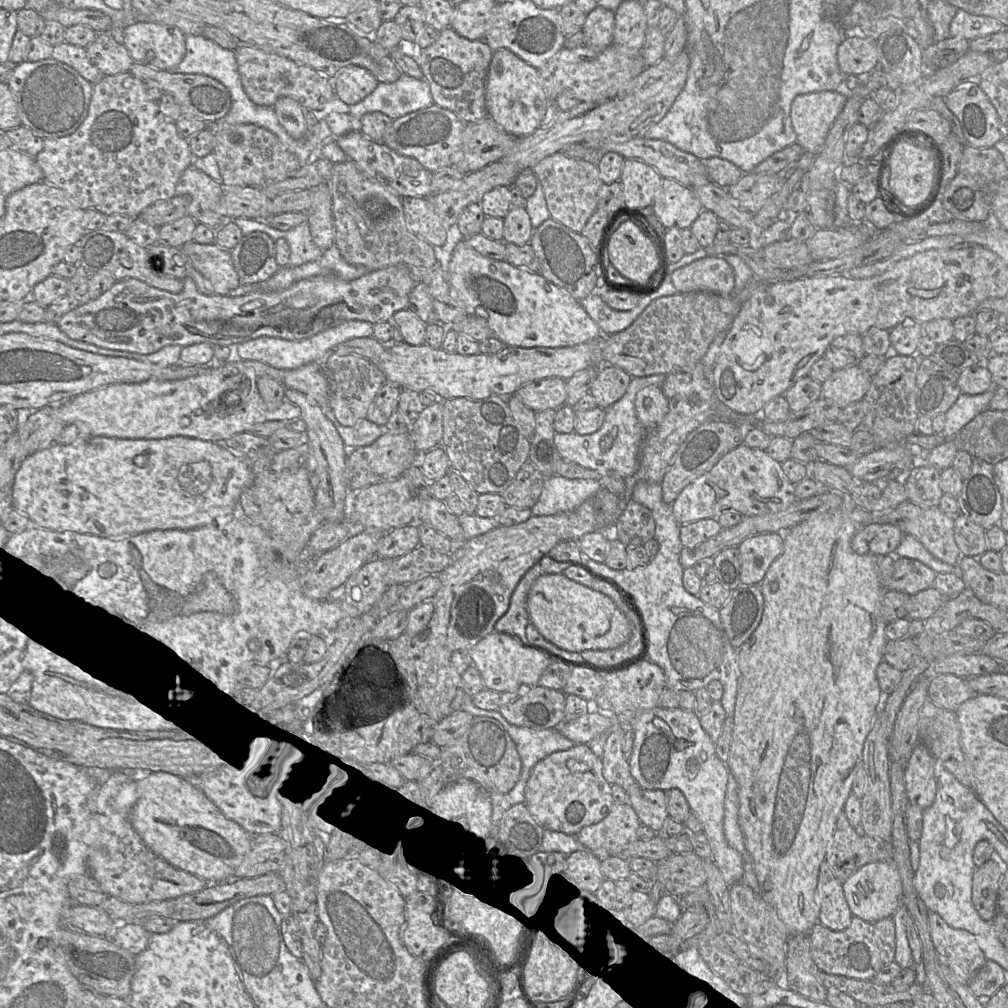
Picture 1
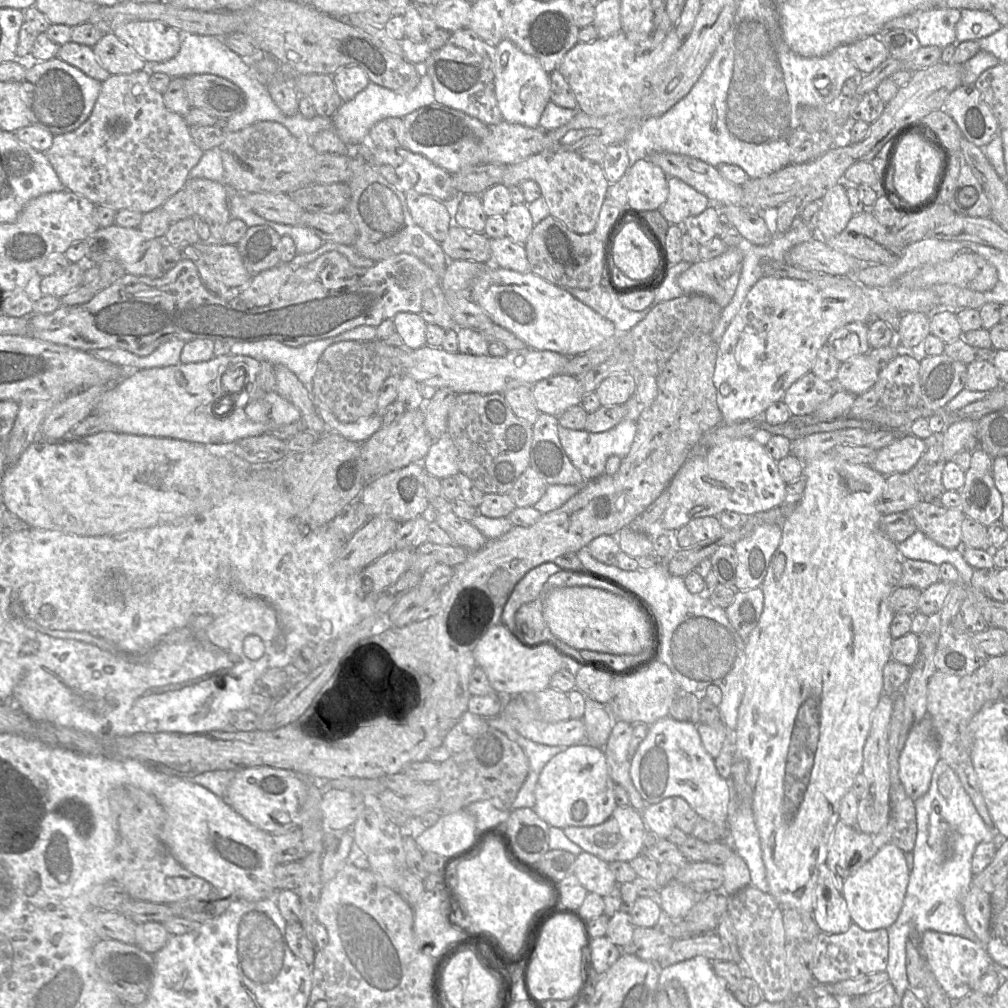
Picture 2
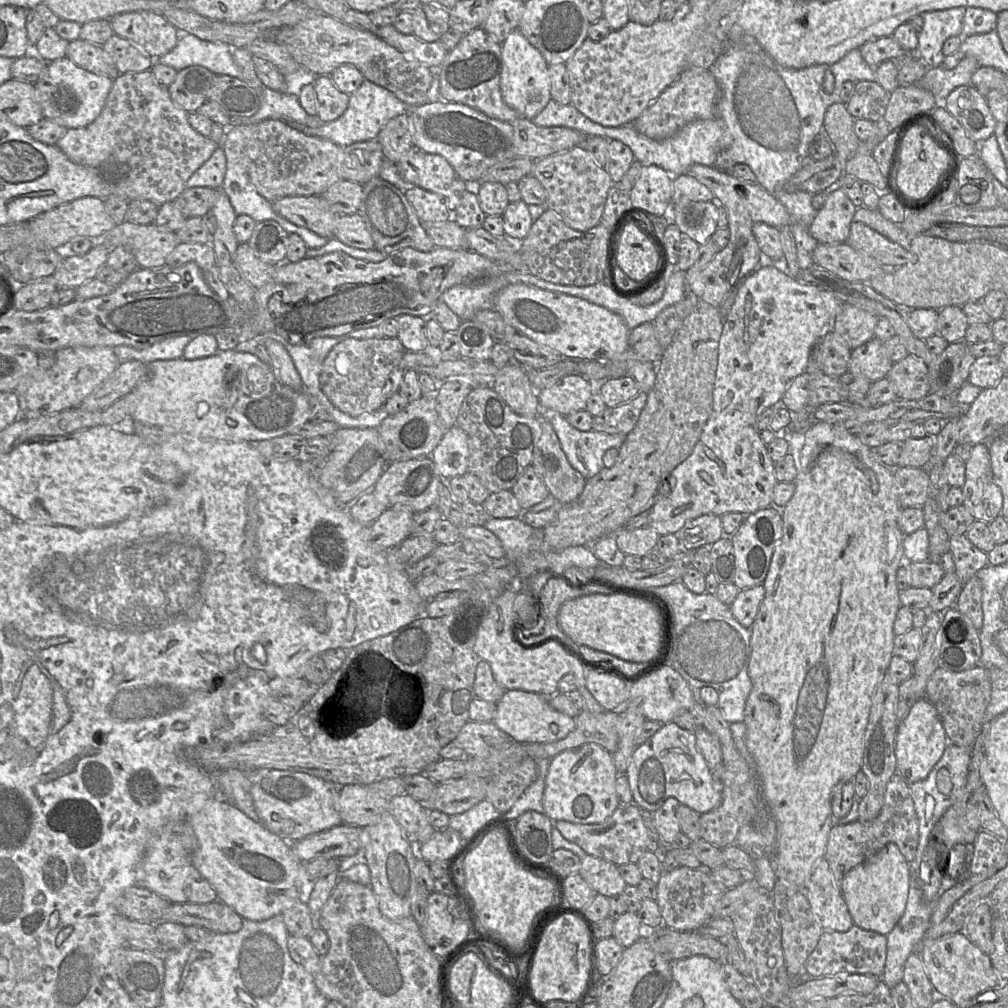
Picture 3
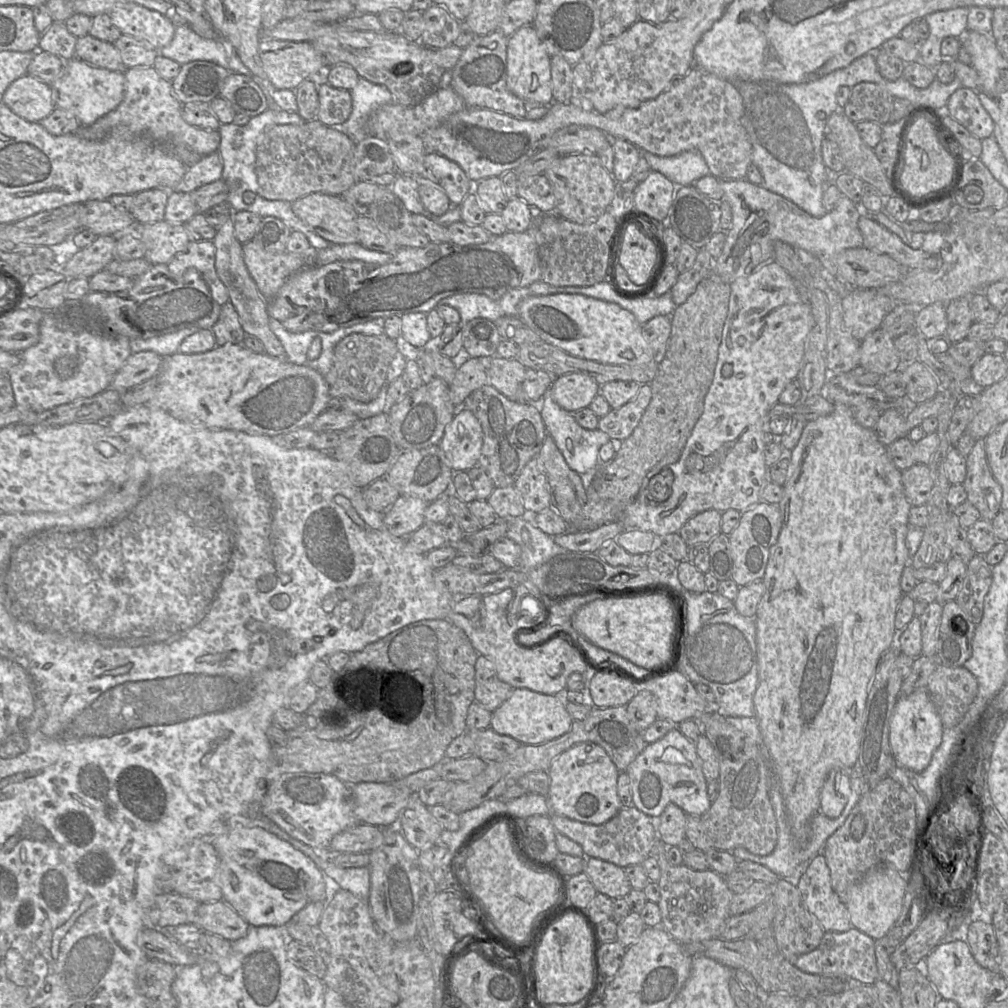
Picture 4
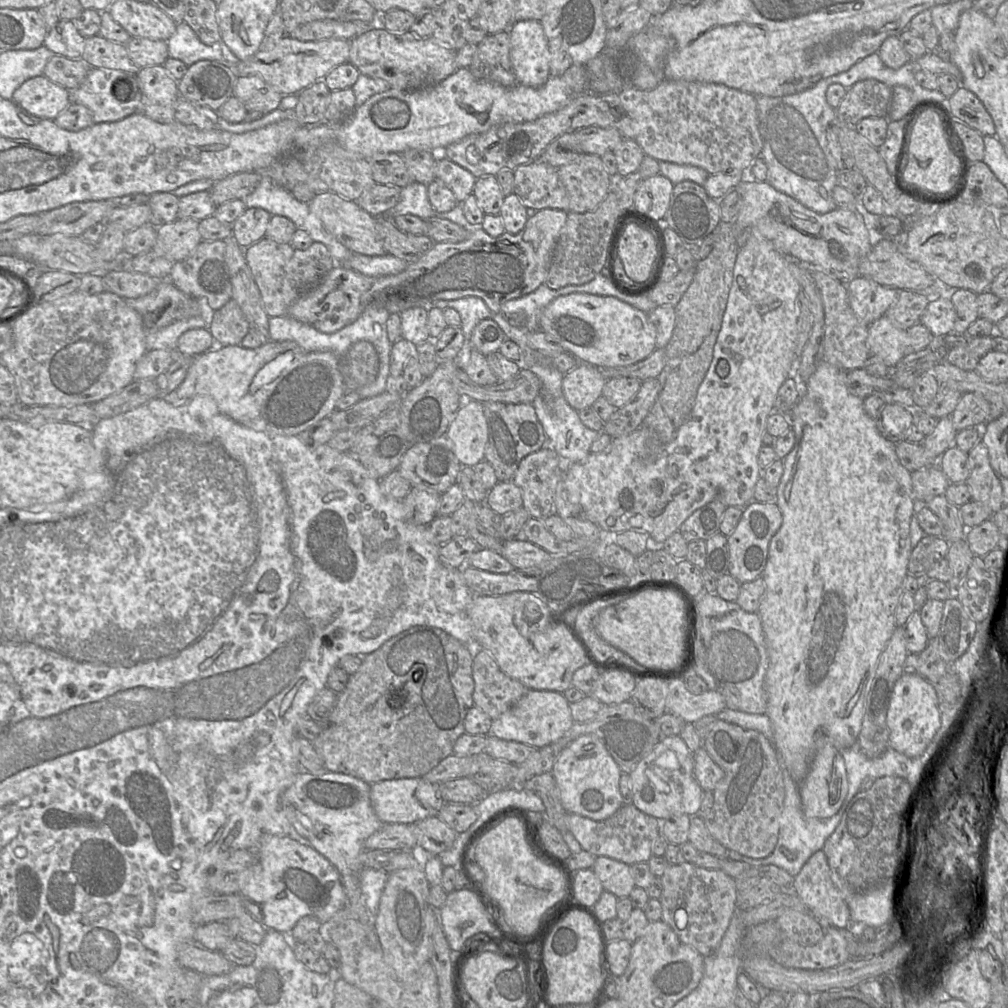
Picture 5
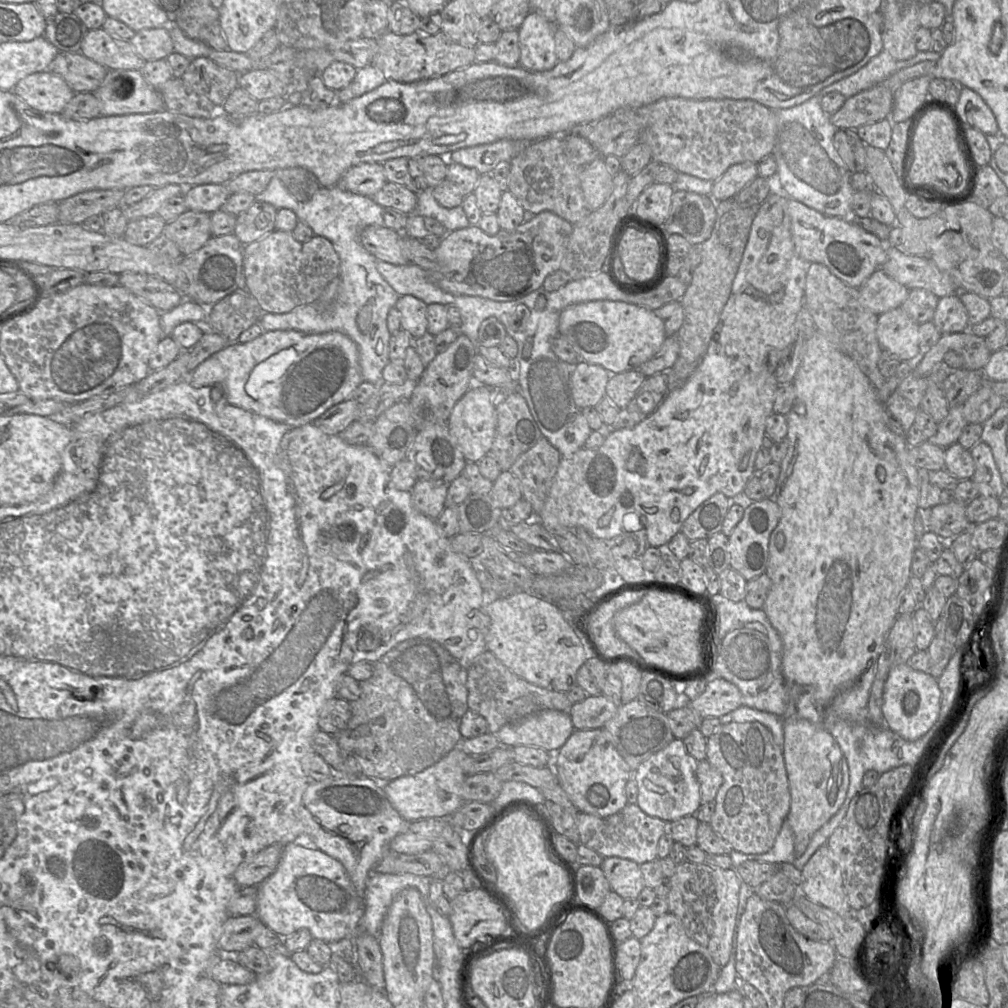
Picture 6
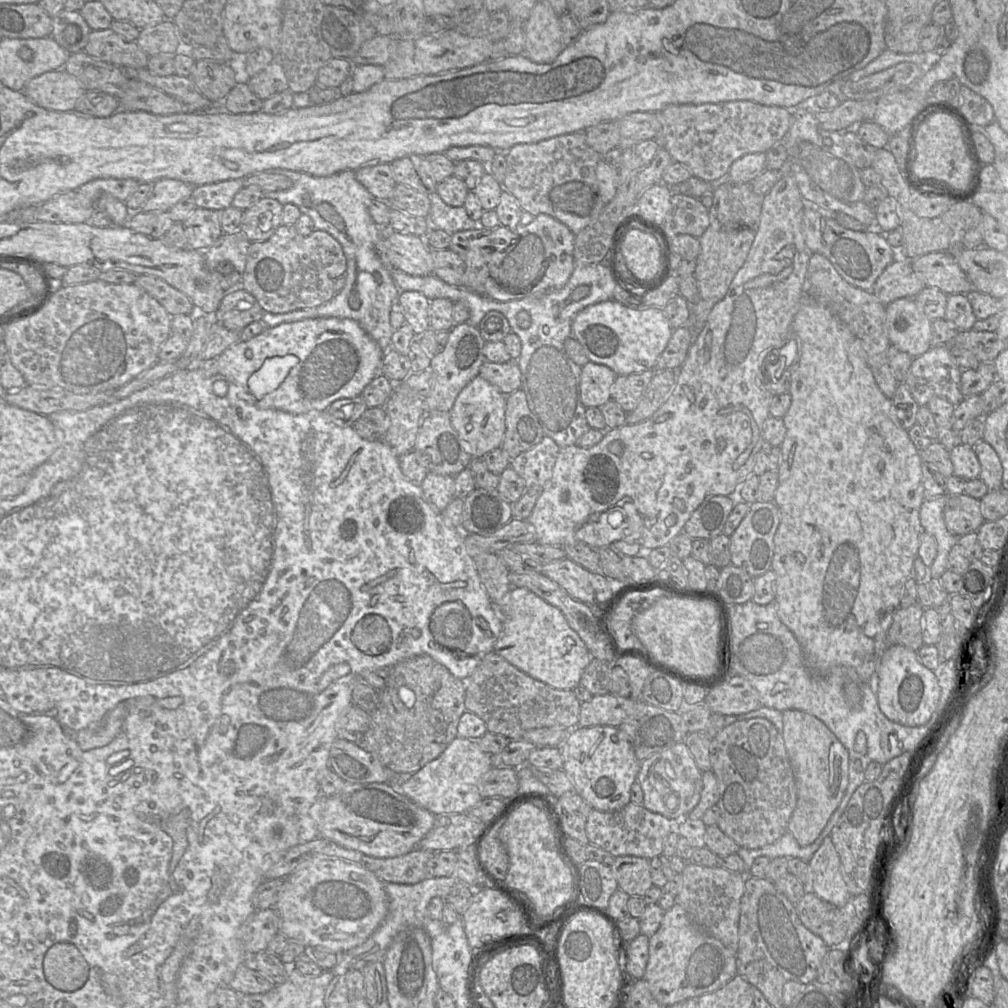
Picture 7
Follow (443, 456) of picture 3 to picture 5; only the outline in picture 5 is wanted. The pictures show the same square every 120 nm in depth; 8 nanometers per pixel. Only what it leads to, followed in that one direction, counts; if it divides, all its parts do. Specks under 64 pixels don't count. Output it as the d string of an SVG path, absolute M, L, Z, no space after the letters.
M473 399L461 406L445 433L462 466L473 467L484 460L488 426L482 403Z

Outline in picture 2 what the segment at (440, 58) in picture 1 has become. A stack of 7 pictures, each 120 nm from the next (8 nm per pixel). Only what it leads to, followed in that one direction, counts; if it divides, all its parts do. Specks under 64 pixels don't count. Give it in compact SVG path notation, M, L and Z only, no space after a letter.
M470 28L451 32L445 45L432 51L421 66L432 80L435 102L462 111L488 126L502 122L494 86L495 55L496 45L482 40Z

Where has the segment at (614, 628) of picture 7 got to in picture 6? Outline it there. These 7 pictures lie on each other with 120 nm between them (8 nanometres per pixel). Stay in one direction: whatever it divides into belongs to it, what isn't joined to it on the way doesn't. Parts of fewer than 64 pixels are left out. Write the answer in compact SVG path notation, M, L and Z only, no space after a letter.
M626 591L610 601L598 603L582 615L579 627L601 657L624 656L644 663L641 656L620 639L614 629L614 618L617 613L640 601L644 595L644 591Z

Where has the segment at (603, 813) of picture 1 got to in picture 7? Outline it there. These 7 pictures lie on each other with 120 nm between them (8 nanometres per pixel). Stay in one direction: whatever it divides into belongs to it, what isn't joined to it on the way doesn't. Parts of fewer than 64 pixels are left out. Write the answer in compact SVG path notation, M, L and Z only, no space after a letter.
M576 726L560 746L563 770L581 796L593 809L618 811L630 801L632 784L637 781L640 763L626 735L612 726Z

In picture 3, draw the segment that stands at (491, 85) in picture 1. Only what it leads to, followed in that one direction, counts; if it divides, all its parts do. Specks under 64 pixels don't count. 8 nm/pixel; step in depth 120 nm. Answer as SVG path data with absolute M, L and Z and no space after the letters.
M518 29L510 32L501 45L502 70L500 75L500 92L502 99L520 117L533 119L546 107L551 99L549 64Z

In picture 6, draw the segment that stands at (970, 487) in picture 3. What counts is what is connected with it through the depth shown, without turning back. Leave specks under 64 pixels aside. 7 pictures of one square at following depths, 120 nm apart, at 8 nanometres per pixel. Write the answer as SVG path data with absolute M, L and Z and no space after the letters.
M980 441L970 452L975 463L975 472L971 480L977 485L979 495L998 499L1003 497L1004 489L1001 474L990 446Z

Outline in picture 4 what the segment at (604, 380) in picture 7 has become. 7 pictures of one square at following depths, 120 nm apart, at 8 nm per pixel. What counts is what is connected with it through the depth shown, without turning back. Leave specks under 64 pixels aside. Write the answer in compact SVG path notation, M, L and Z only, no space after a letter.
M580 373L556 377L550 387L555 403L570 413L588 408L599 392L600 385L592 377Z

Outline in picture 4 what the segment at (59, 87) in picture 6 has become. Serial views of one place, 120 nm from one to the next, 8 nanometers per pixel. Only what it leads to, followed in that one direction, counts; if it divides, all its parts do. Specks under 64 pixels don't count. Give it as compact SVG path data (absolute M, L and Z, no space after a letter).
M29 74L16 79L7 87L2 102L29 122L40 122L55 109L51 86Z

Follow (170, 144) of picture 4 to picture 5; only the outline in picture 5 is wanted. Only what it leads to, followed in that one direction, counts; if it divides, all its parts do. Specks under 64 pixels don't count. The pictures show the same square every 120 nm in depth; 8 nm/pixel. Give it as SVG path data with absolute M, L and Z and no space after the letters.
M163 65L141 68L136 73L141 91L137 112L163 124L175 121L175 105L180 97L176 81Z

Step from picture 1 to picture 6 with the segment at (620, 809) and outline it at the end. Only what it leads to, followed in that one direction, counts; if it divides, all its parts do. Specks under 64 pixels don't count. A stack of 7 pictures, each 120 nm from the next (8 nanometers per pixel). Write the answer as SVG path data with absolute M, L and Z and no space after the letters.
M627 803L622 810L608 817L579 812L577 828L581 844L596 851L602 857L620 857L640 865L658 859L658 842L666 831L666 822L647 815L637 804Z

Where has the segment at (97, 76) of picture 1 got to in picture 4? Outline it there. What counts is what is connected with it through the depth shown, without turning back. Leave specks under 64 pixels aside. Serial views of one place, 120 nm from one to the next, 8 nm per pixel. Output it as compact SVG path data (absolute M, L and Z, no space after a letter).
M89 34L78 38L75 57L98 68L125 73L128 69L113 43L99 40Z

